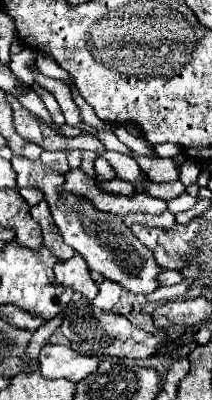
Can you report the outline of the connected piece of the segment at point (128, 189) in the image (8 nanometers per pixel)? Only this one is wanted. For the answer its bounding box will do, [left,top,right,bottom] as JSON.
[97,176,135,195]

